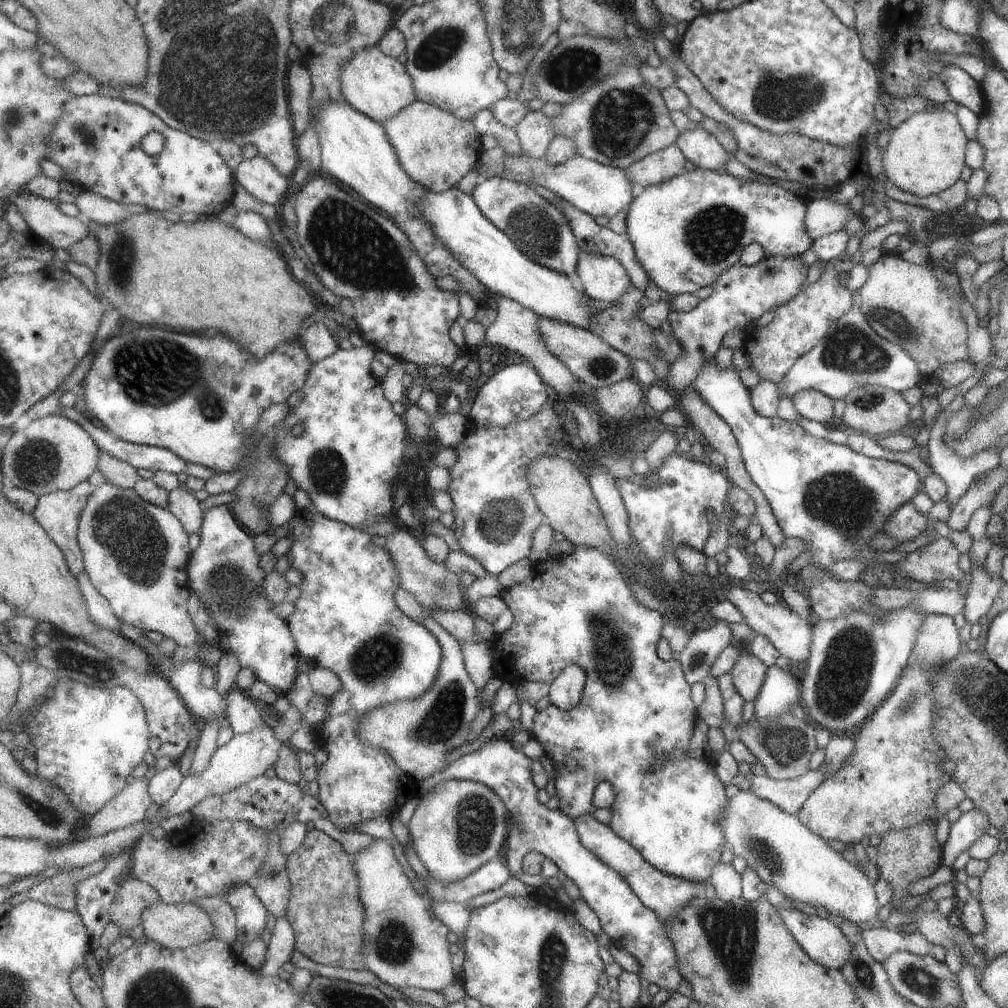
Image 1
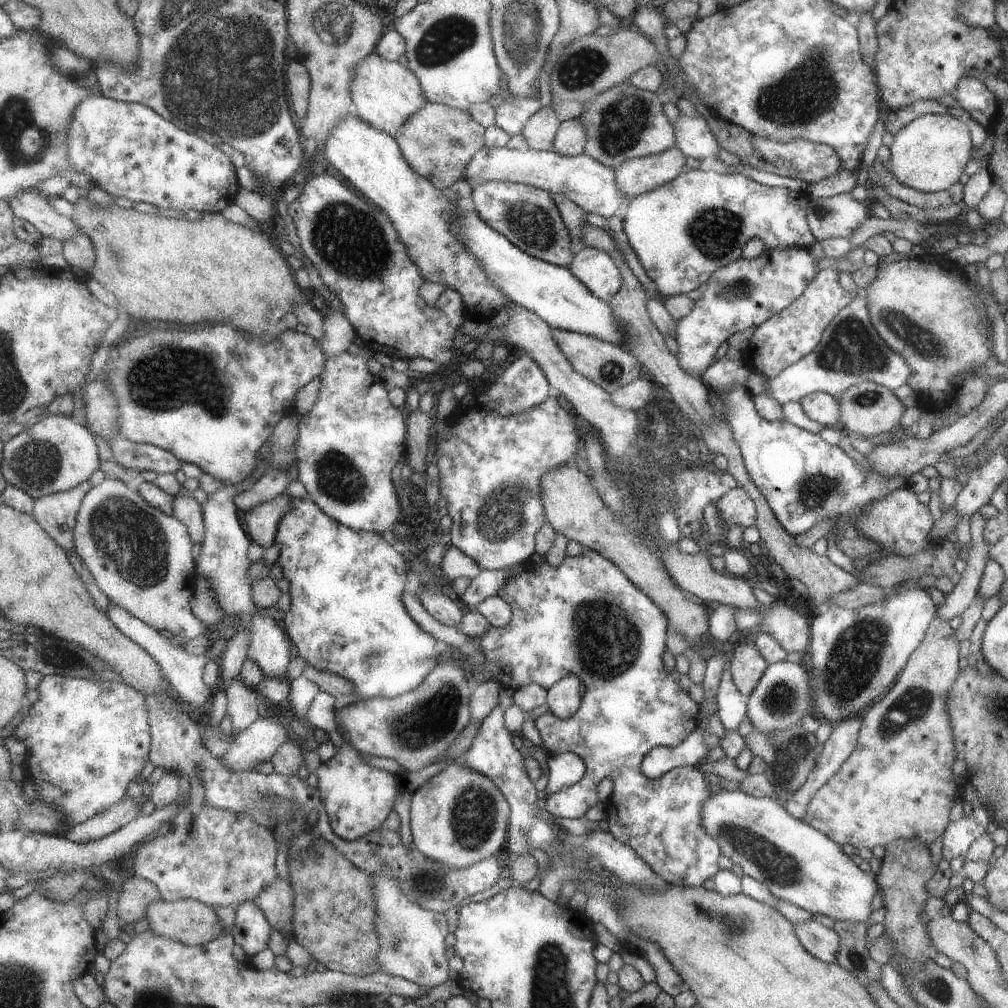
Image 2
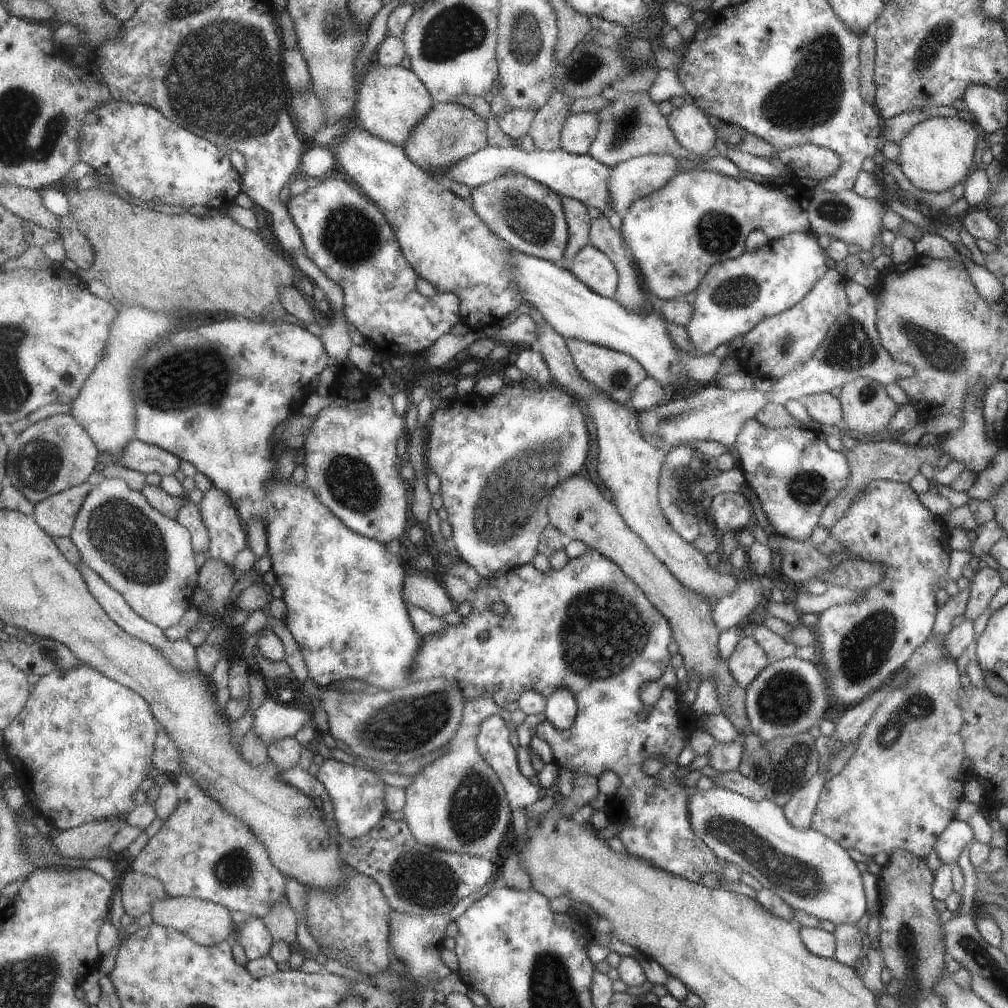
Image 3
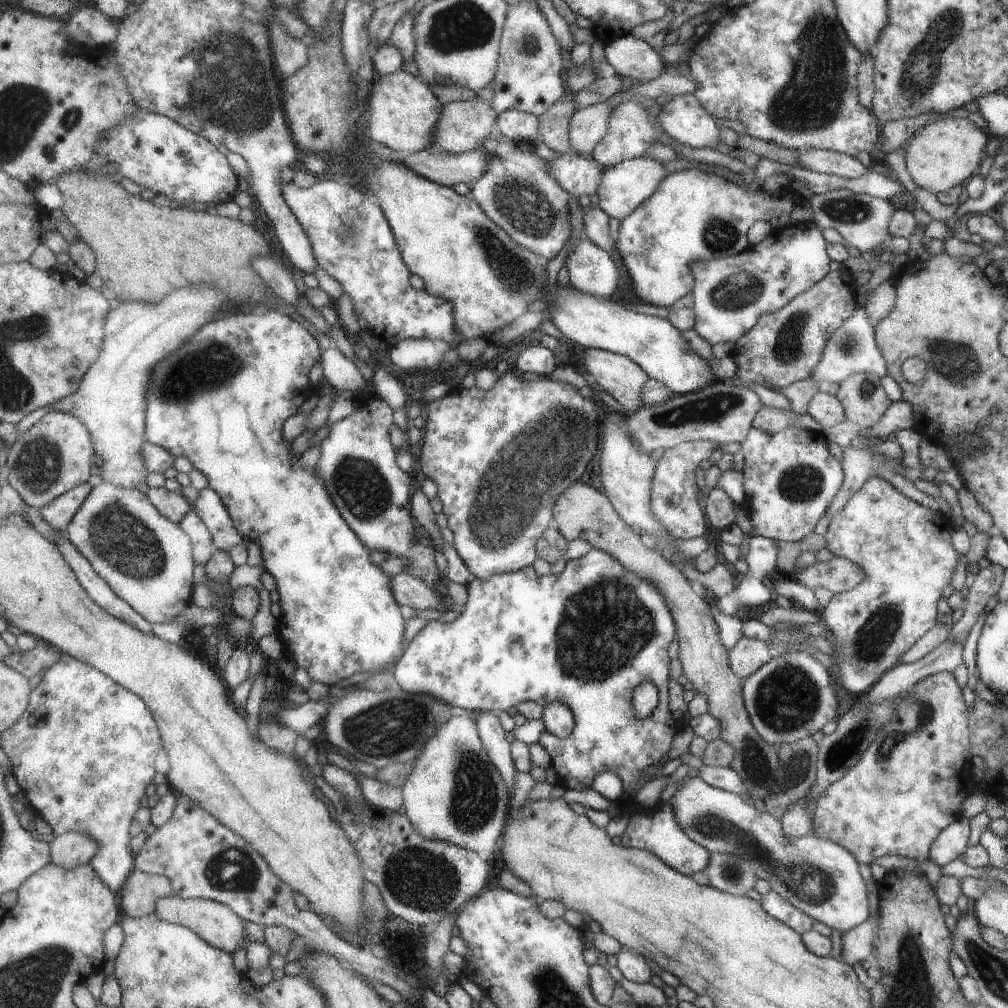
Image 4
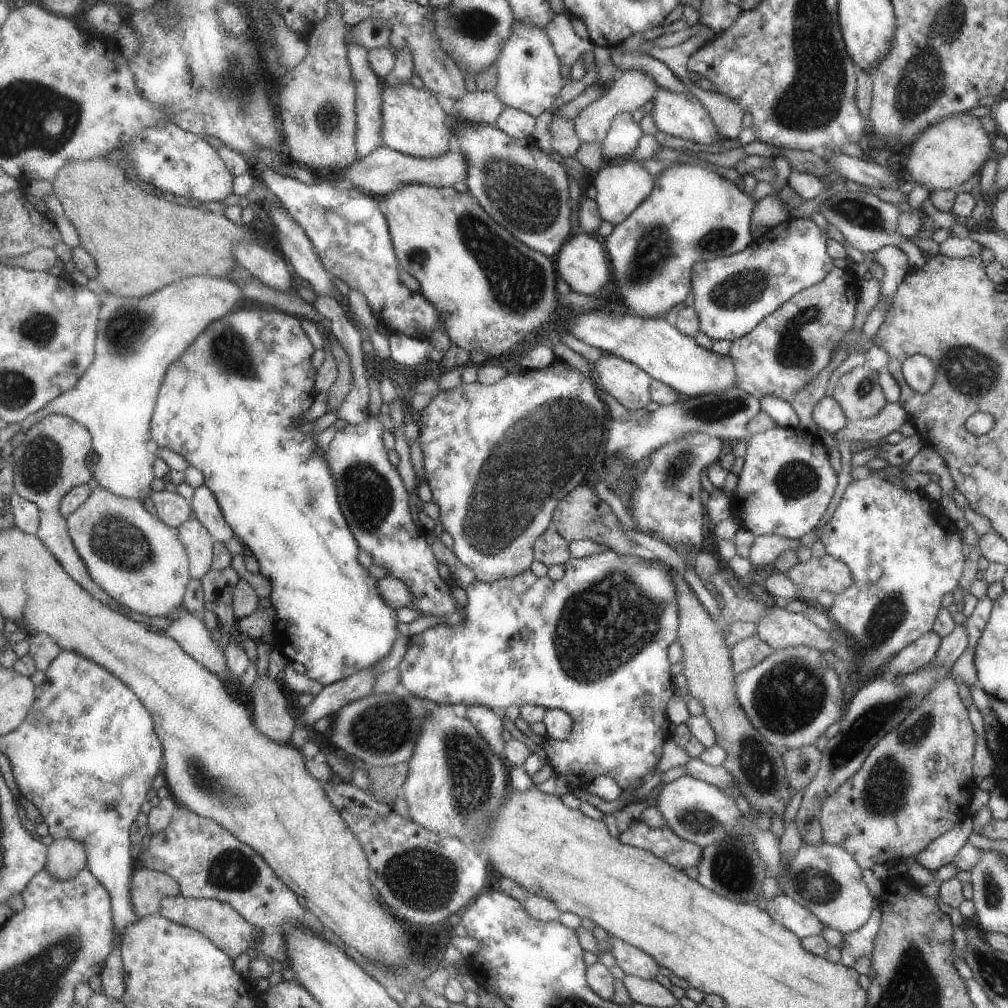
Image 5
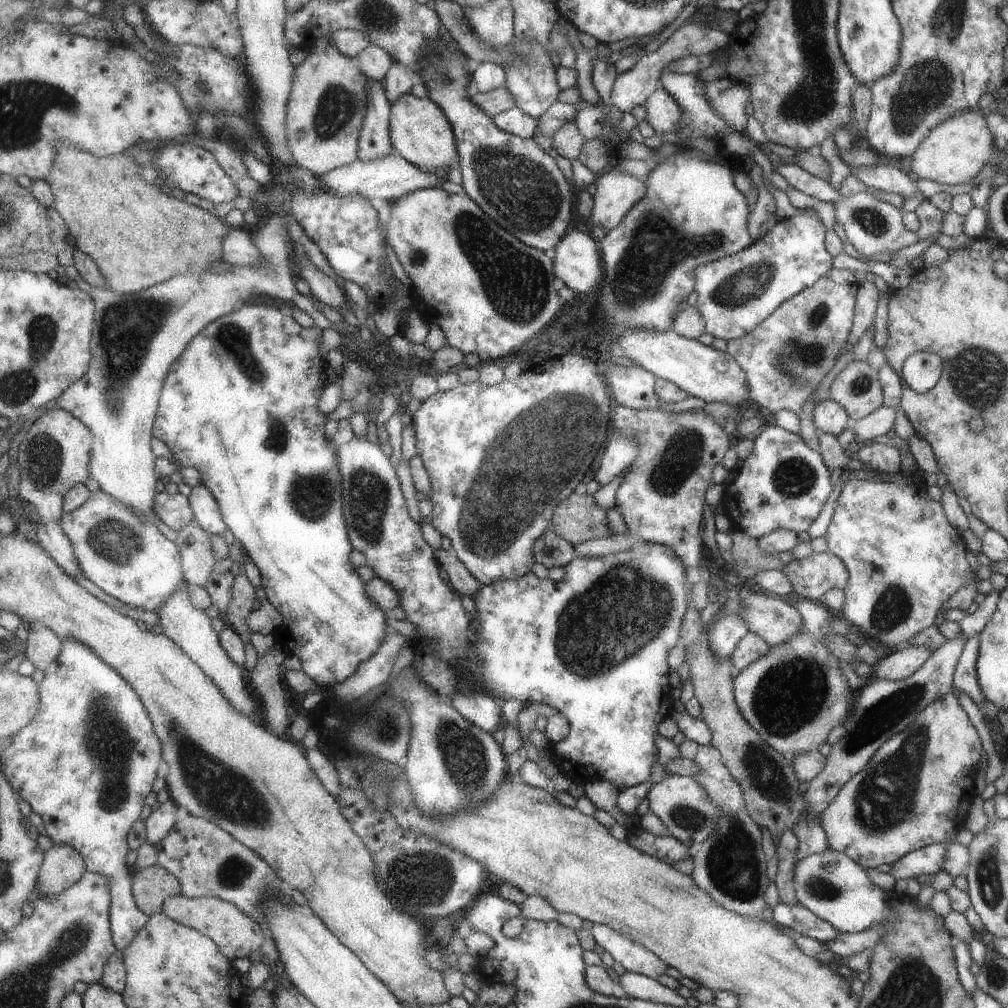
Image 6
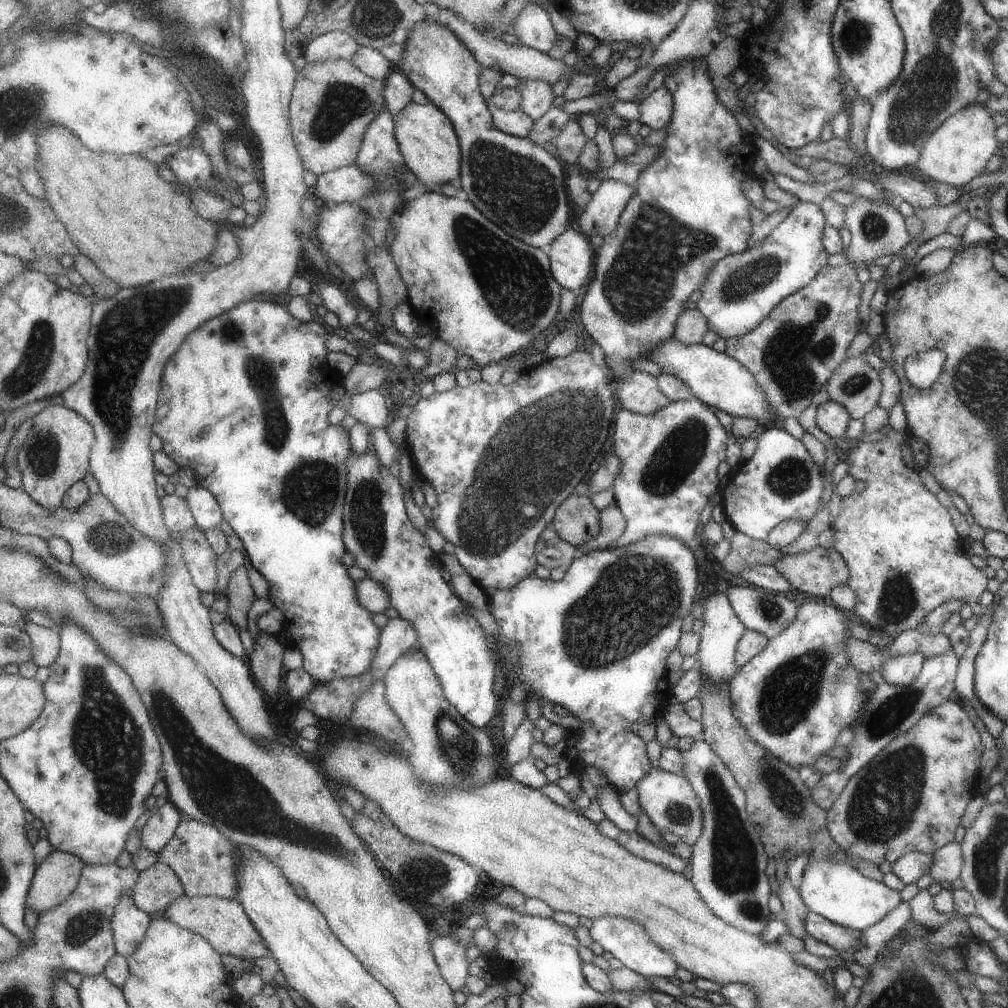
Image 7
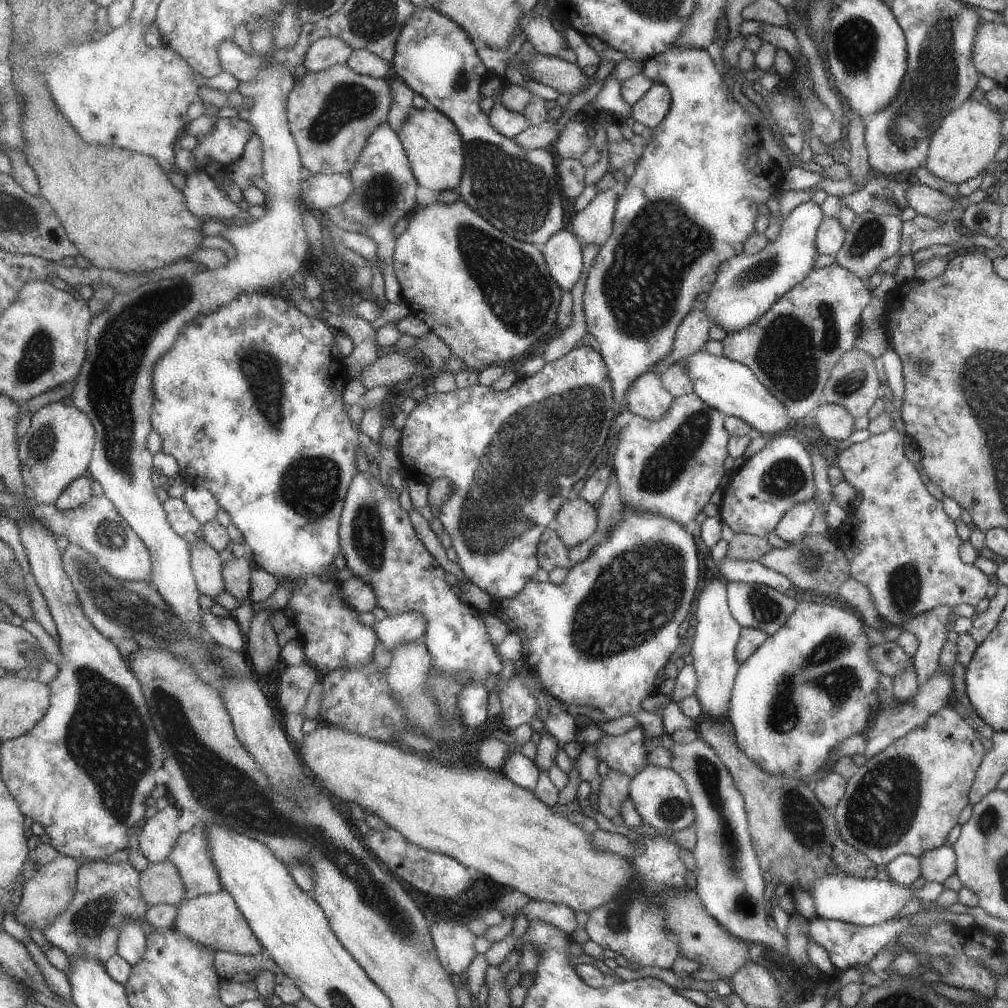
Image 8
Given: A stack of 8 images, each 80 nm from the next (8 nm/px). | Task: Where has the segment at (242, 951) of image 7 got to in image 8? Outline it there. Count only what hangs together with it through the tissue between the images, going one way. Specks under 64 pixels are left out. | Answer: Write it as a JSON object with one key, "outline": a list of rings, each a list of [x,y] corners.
{"outline":[[[225,889],[222,891],[198,896],[194,899],[183,899],[179,904],[177,916],[173,921],[179,932],[190,939],[219,951],[240,955],[267,954],[267,950],[251,928],[239,905]]]}

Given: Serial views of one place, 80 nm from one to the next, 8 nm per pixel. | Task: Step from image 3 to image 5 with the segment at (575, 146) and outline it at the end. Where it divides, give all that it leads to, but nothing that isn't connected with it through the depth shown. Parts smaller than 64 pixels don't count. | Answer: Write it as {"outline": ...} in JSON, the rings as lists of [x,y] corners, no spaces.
{"outline":[[[639,69],[621,71],[609,90],[600,99],[587,105],[574,118],[576,133],[584,143],[602,142],[608,135],[612,120],[619,113],[632,112],[650,100],[656,92],[655,87],[655,81]]]}

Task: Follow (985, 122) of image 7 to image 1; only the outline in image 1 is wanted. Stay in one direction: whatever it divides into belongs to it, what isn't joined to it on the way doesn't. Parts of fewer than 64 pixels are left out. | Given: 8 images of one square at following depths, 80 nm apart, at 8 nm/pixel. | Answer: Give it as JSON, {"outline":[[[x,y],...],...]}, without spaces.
{"outline":[[[939,105],[928,107],[907,117],[891,130],[887,146],[880,149],[880,161],[883,174],[895,188],[924,197],[945,190],[959,179],[965,165],[963,157],[968,138],[954,114]]]}

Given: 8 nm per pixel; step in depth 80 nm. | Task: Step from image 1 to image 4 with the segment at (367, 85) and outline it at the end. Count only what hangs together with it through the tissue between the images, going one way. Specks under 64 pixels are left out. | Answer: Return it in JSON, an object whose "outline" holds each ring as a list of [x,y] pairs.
{"outline":[[[402,68],[388,75],[376,73],[366,105],[368,136],[383,146],[409,153],[419,153],[430,148],[444,107],[441,98],[425,80],[412,76],[411,72]]]}

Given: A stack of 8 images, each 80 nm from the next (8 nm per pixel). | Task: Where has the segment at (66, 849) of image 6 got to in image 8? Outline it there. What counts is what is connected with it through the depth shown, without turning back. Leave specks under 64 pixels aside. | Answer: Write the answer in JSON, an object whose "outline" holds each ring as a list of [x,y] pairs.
{"outline":[[[64,855],[40,867],[21,890],[22,897],[16,908],[16,920],[25,928],[37,928],[43,934],[74,901],[80,866],[77,859]]]}

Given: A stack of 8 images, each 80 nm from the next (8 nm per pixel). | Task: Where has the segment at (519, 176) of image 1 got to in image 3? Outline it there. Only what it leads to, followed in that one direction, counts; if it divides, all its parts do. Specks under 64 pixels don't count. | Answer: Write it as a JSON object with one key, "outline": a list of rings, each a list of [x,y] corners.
{"outline":[[[487,145],[485,148],[475,151],[471,156],[461,159],[444,174],[444,178],[437,178],[437,180],[441,183],[455,181],[475,189],[507,173],[519,173],[528,176],[545,184],[545,186],[551,187],[562,194],[563,197],[581,200],[587,206],[598,208],[607,216],[612,213],[609,192],[609,177],[612,168],[599,162],[589,153],[573,154],[563,148],[554,151],[536,148],[533,152],[526,152],[515,146],[496,147]]]}

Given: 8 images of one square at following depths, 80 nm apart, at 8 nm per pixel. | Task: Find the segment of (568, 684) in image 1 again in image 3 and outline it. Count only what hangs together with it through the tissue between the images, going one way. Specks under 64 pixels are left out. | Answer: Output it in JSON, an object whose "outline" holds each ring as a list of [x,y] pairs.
{"outline":[[[558,688],[546,702],[545,714],[548,721],[561,730],[570,729],[578,715],[578,702],[572,691]]]}

